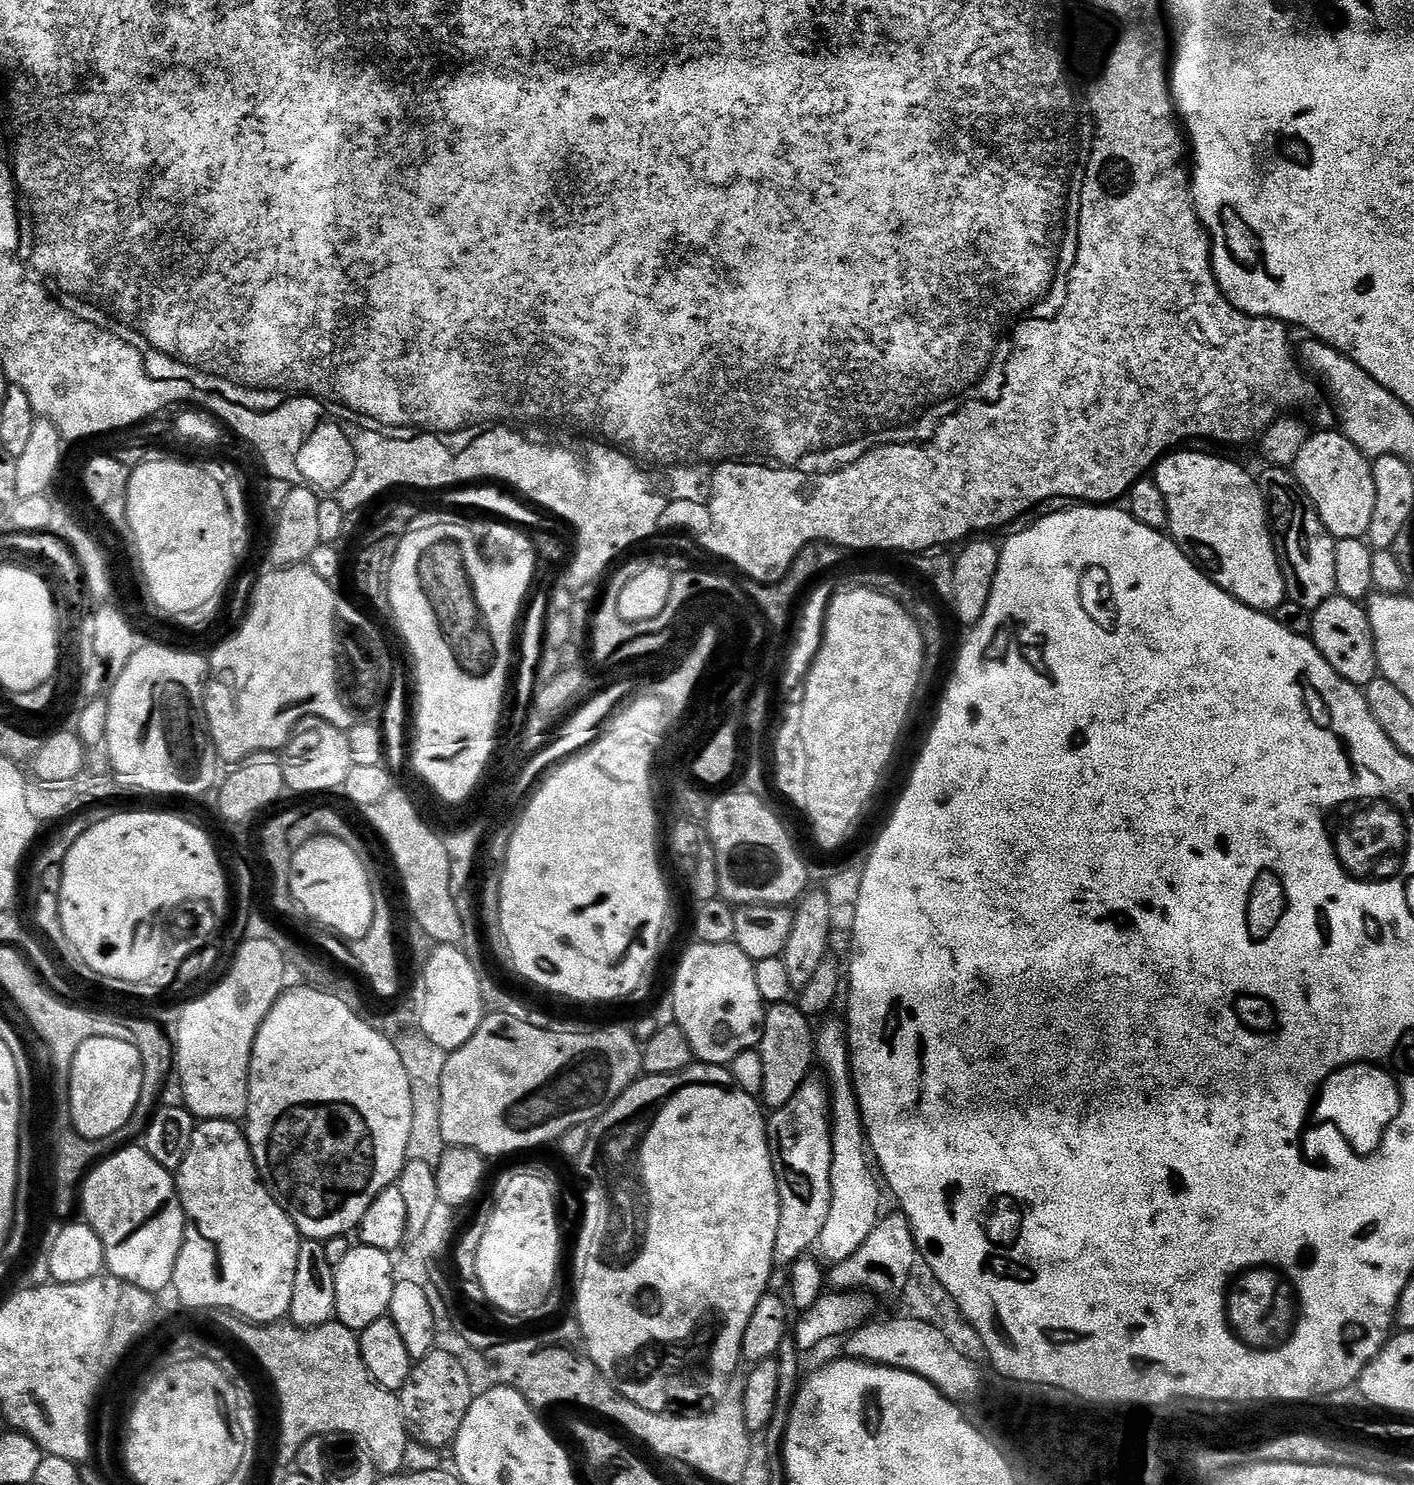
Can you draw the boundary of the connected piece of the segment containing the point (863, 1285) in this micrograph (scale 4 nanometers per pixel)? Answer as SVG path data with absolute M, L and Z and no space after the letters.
M903 1214L895 1215L888 1217L885 1215L877 1223L870 1238L862 1242L860 1249L831 1269L830 1284L836 1287L833 1289L851 1290L856 1294L873 1292L884 1300L890 1299L891 1296L903 1297L905 1295L912 1271L918 1267L918 1253L910 1222Z

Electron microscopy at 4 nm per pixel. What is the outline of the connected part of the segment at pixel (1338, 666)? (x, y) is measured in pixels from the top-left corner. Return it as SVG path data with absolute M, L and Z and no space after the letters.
M1339 594L1323 600L1310 616L1310 639L1342 679L1357 686L1366 686L1377 679L1376 639L1367 611L1357 601Z

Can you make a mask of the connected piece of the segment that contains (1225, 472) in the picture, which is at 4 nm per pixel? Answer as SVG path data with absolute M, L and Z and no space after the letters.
M1169 451L1154 469L1156 485L1166 498L1172 539L1191 549L1225 592L1243 604L1271 613L1285 603L1288 587L1259 483L1232 460L1208 452L1180 451Z

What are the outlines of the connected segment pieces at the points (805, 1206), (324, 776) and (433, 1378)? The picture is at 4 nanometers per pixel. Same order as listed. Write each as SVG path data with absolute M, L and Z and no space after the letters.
M815 1078L804 1081L786 1107L771 1113L768 1125L768 1145L772 1155L772 1165L776 1175L776 1192L780 1196L780 1225L778 1238L774 1246L774 1265L777 1269L791 1269L792 1266L809 1255L808 1247L819 1241L822 1230L826 1226L826 1218L830 1218L830 1202L832 1187L830 1186L830 1166L832 1165L832 1105L828 1089Z
M305 716L282 749L284 782L300 792L324 792L345 783L354 763L348 733L321 716Z
M441 1350L432 1353L413 1367L398 1399L408 1435L417 1444L433 1450L447 1449L455 1441L458 1430L470 1410L474 1393L471 1380L460 1361Z

